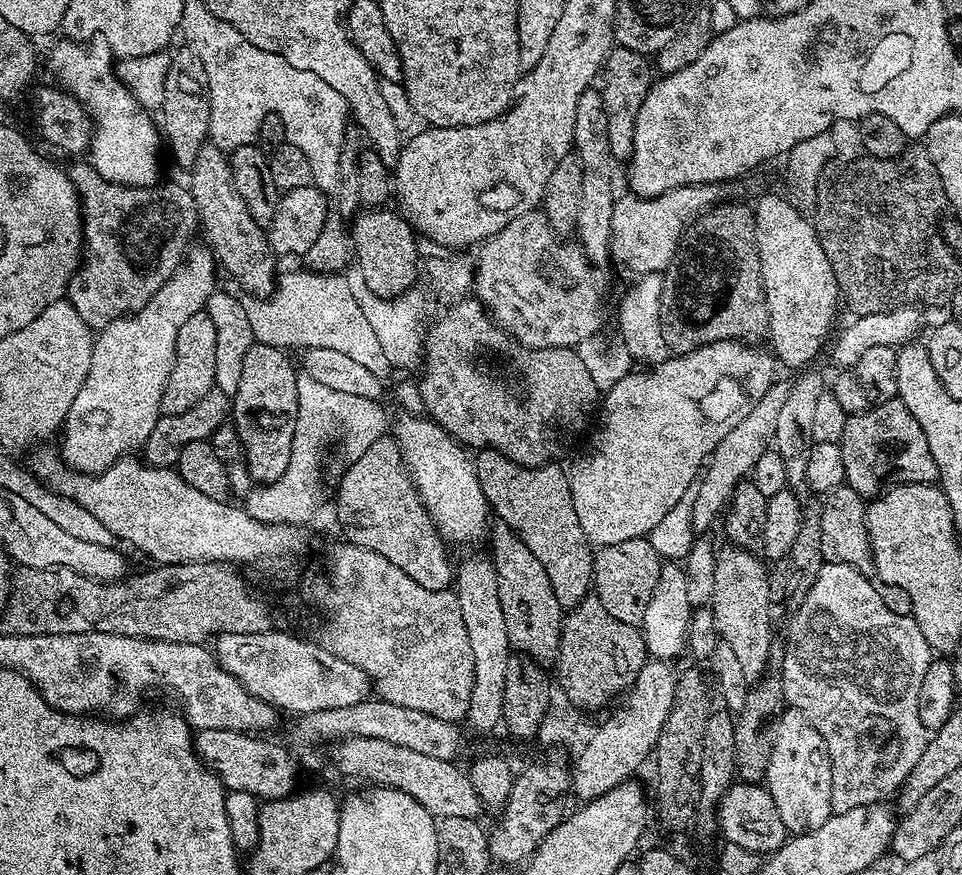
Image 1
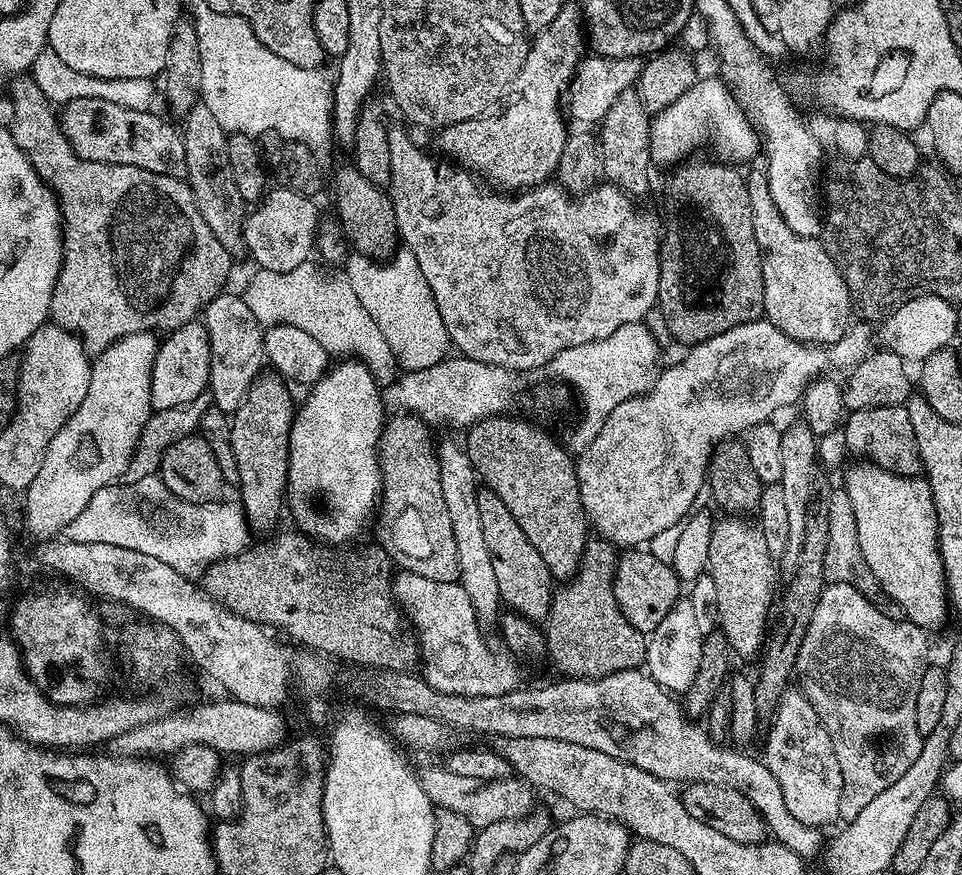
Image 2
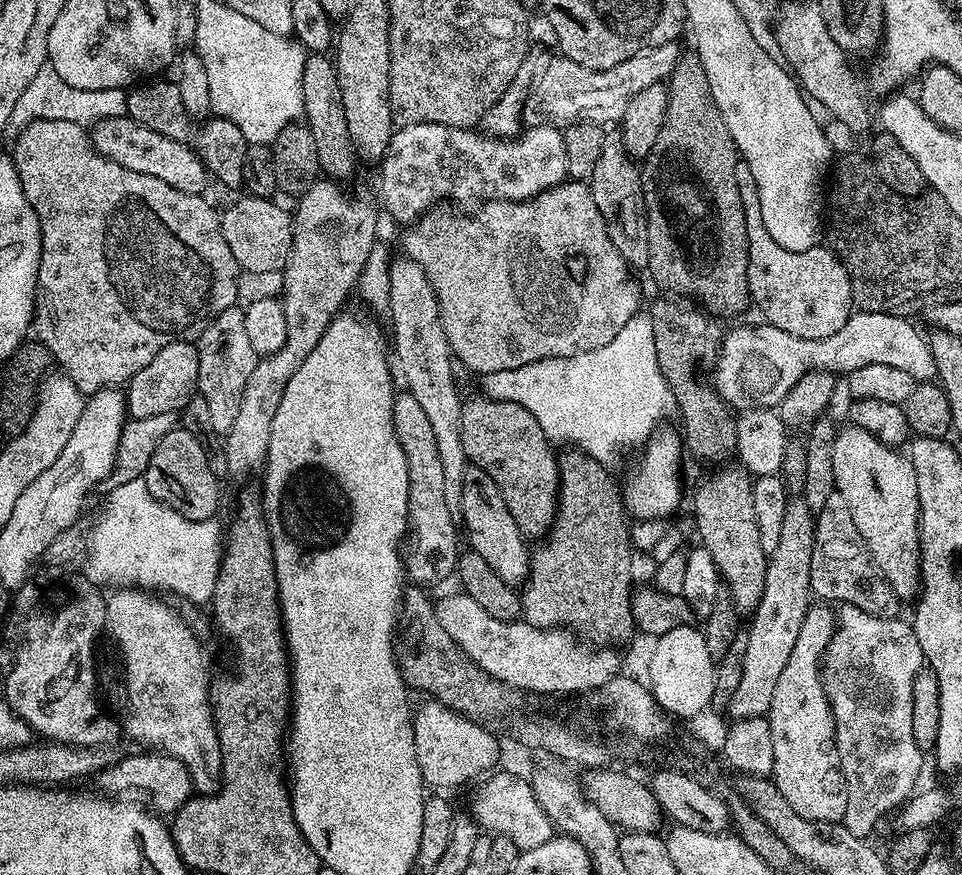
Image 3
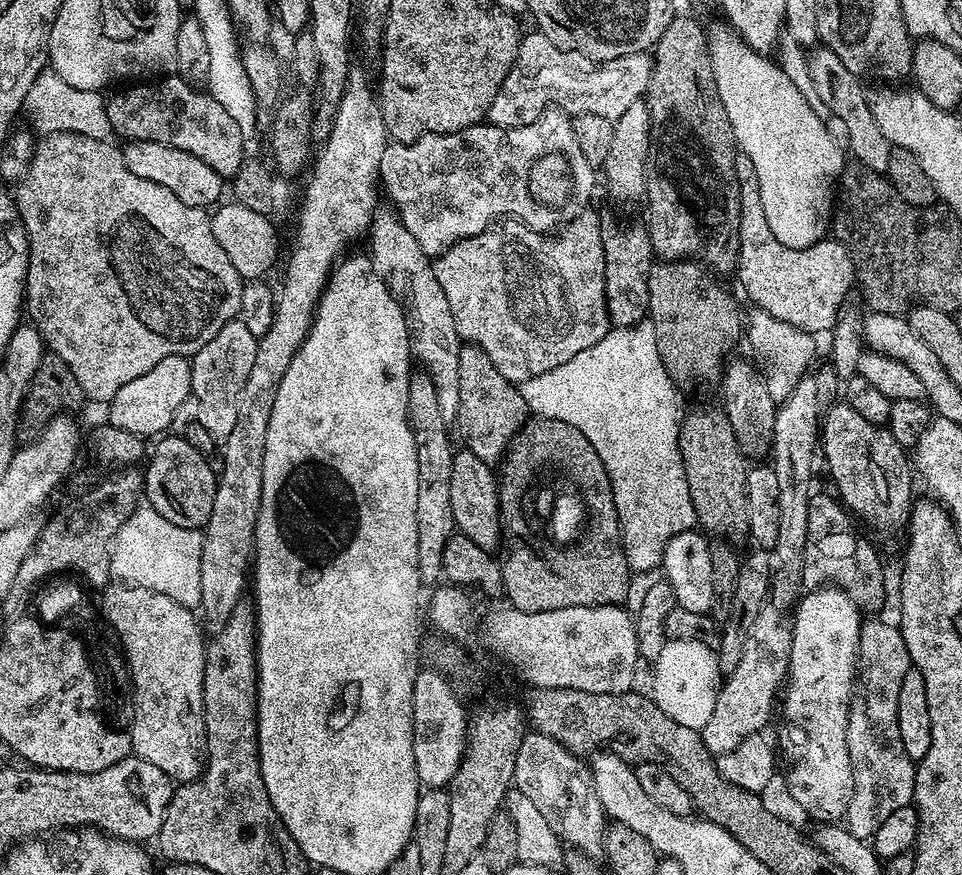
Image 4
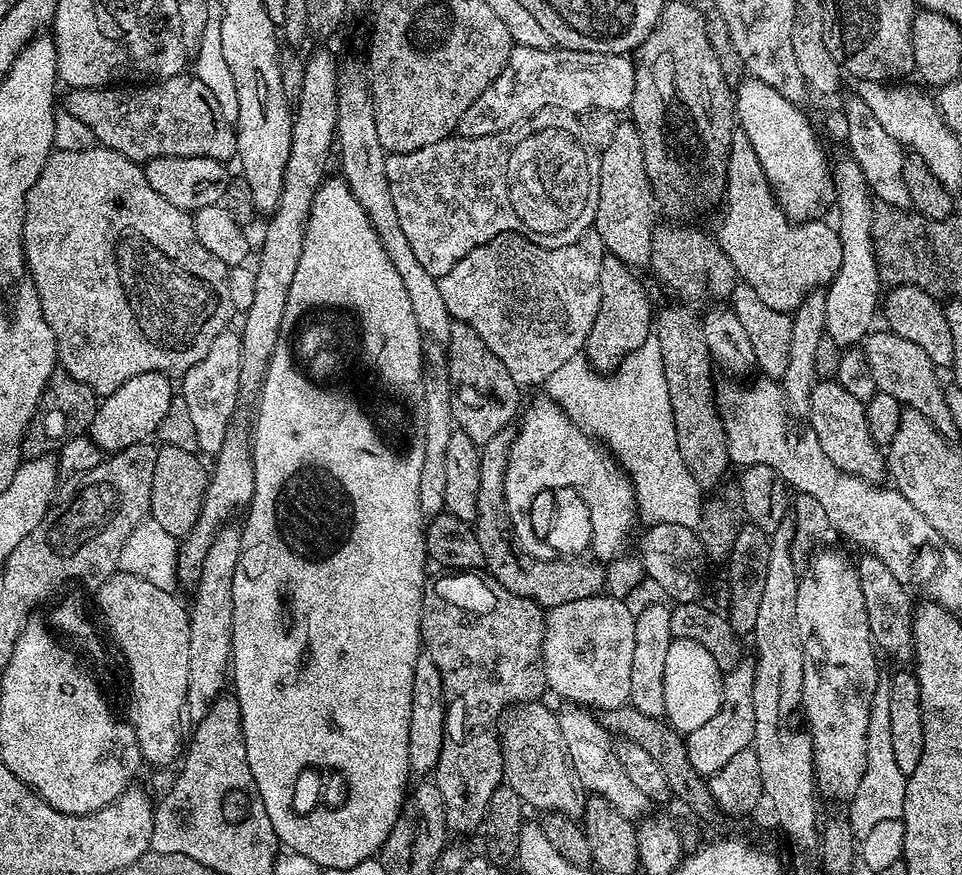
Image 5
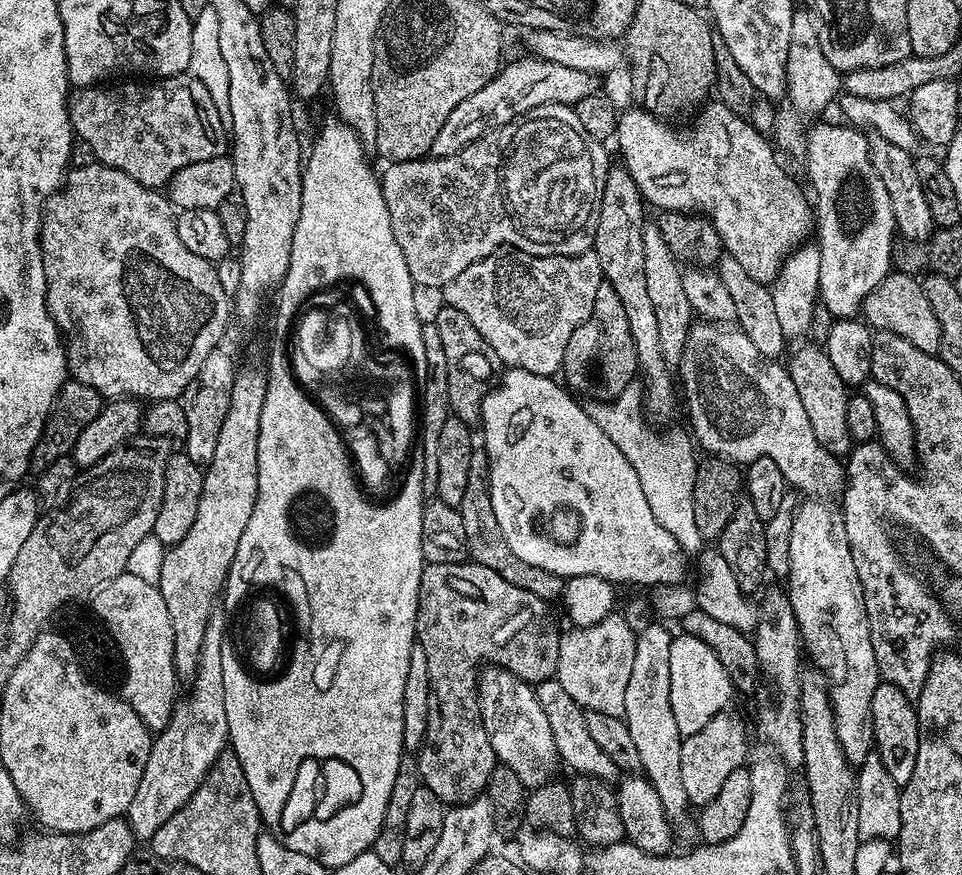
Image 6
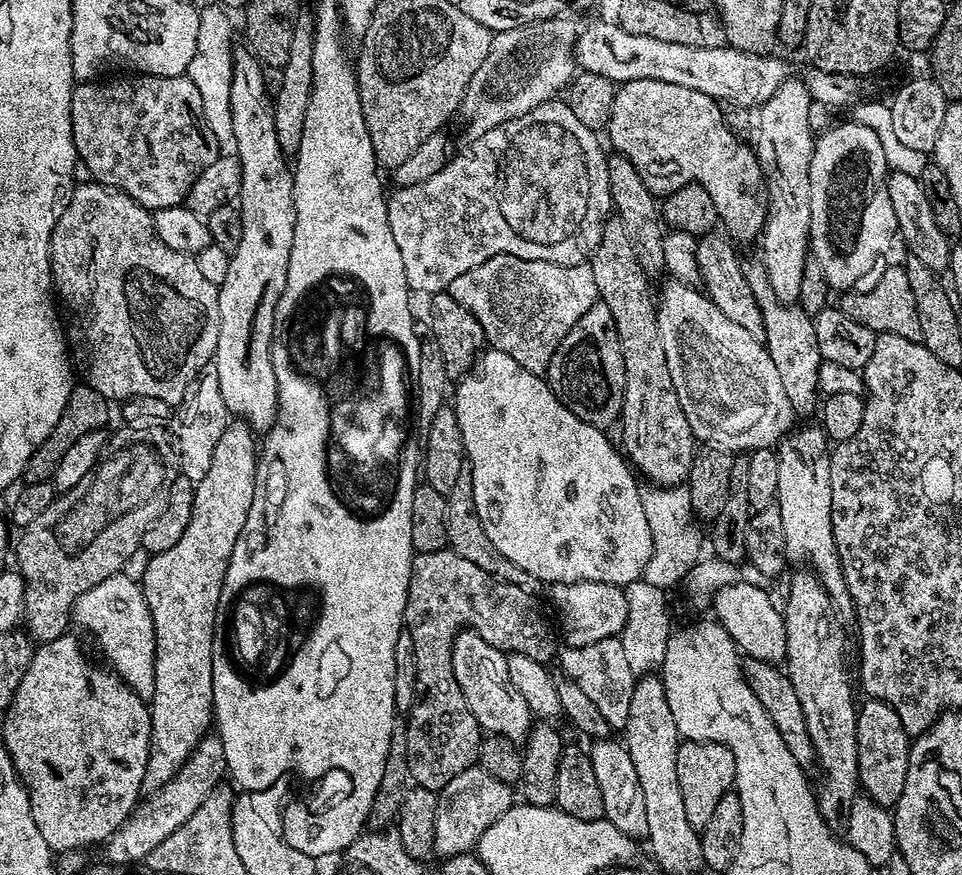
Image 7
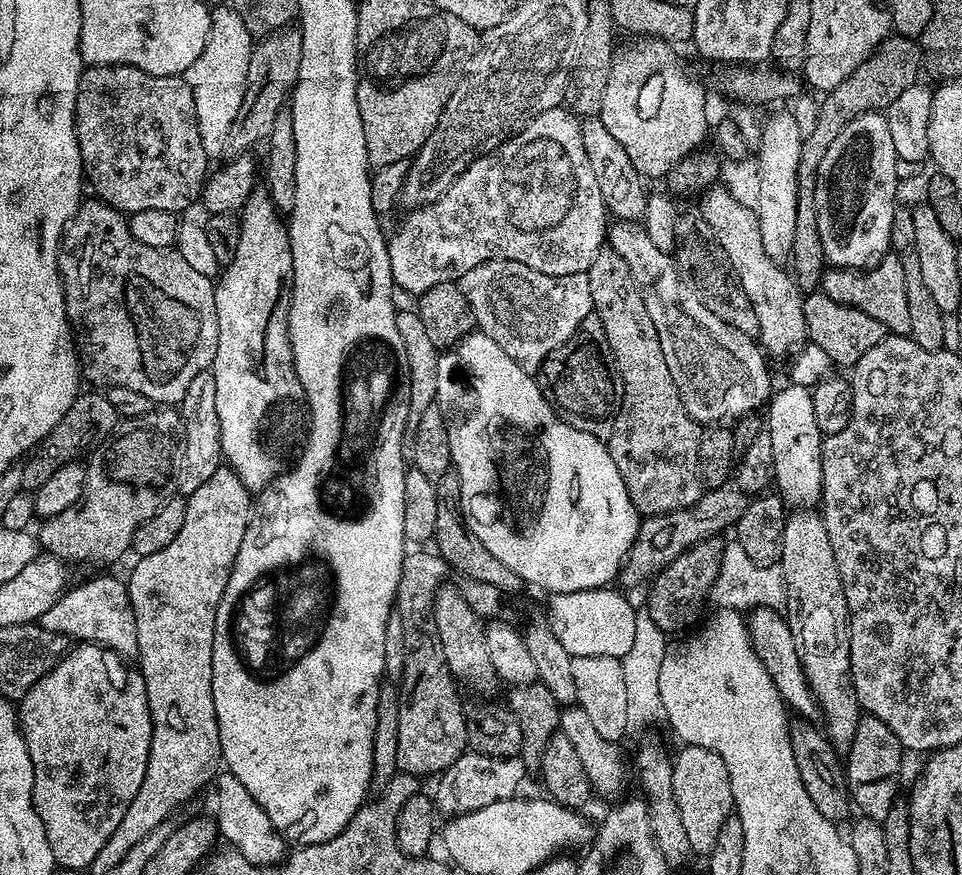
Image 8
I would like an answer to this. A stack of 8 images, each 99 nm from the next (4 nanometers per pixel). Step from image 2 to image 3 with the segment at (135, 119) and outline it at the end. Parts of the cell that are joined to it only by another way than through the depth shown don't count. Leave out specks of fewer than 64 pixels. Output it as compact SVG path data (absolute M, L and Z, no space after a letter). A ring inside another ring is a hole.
M129 115L106 117L96 122L90 135L98 154L118 162L118 166L126 166L126 170L134 170L134 174L162 178L162 182L174 186L174 190L182 190L182 194L201 195L210 181L208 169L189 145L187 148L184 140L166 138L166 134L158 134L158 130L150 130L150 126L142 126L142 122Z

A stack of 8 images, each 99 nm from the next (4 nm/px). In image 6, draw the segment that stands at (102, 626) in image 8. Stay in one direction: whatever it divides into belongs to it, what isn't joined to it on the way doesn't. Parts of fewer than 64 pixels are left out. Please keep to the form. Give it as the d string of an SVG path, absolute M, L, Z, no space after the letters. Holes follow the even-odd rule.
M125 572L93 593L92 602L94 602L93 613L104 625L105 631L114 638L115 644L119 646L120 656L123 658L121 695L138 714L138 718L142 718L149 732L153 734L163 732L172 720L172 709L178 703L178 695L176 696L178 673L174 666L174 626L170 626L170 610L166 610L166 602L162 599L159 587L146 582L145 579L136 578L130 572Z

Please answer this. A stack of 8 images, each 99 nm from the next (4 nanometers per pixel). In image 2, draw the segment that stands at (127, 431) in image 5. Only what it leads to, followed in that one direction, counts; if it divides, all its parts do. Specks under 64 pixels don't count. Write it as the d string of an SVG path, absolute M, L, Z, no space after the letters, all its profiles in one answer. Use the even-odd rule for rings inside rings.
M194 319L178 326L159 341L150 378L152 411L174 410L174 406L194 402L194 398L208 392L209 378L210 334L199 319Z

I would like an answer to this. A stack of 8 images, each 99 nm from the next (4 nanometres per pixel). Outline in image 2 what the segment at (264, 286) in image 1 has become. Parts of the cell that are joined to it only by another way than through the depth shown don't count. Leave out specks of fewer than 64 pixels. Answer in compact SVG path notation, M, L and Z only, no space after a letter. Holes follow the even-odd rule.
M198 102L188 112L183 113L182 135L186 150L186 182L194 194L194 202L198 206L198 214L210 226L214 238L226 246L226 250L234 258L244 252L244 218L246 201L238 194L238 186L234 186L234 174L230 170L228 157L228 137L222 126L210 114L210 109Z

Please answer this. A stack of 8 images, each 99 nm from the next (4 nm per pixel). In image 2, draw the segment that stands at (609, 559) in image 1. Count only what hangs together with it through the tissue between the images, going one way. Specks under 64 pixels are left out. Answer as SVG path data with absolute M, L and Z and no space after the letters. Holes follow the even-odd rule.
M628 550L616 562L614 598L626 622L634 630L650 634L682 598L682 583L672 565L660 562L649 550Z

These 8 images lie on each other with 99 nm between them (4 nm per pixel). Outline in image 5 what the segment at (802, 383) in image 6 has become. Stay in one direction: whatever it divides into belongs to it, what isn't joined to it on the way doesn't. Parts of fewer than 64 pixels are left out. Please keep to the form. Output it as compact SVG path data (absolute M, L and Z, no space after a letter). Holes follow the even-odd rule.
M834 378L817 379L810 394L810 410L808 416L812 424L810 430L818 438L822 450L838 470L860 476L869 484L879 485L880 479L886 476L886 456L881 445L874 442L870 434L870 426L866 422L865 401L854 398Z

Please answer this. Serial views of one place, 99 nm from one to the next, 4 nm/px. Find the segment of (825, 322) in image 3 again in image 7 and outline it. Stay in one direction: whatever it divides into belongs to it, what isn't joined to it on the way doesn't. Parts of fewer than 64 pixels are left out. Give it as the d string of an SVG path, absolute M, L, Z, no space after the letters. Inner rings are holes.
M631 80L625 84L619 85L614 98L614 106L610 110L610 118L606 135L612 139L612 144L619 155L625 156L626 159L634 166L634 170L638 170L638 174L642 178L642 182L646 182L646 186L654 194L667 194L678 190L687 184L701 184L706 190L706 194L710 194L710 198L714 198L714 206L720 215L719 223L724 224L723 231L727 233L733 241L741 242L740 240L755 241L757 237L764 231L764 222L768 219L768 189L764 178L764 171L760 168L760 163L756 157L756 149L751 143L745 142L739 135L732 132L730 126L723 120L723 110L721 105L714 98L710 98L706 94L702 94L698 90L690 90L686 86L674 86L670 82L658 82L657 80Z

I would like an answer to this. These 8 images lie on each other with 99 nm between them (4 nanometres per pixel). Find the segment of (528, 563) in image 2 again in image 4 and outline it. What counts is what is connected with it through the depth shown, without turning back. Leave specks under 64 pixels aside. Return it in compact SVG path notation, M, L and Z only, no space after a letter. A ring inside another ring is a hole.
M466 447L452 453L450 510L455 531L459 535L470 538L470 542L478 542L482 550L490 553L495 553L499 544L501 547L500 491L497 473L486 462L482 462L478 454L474 454Z

